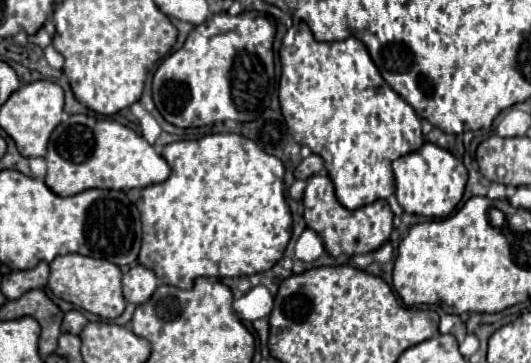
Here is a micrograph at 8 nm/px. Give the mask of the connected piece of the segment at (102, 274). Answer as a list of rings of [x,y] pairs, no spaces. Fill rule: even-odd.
[[[70,253],[70,255],[56,257],[50,263],[48,287],[56,297],[72,303],[76,309],[90,311],[104,319],[116,319],[122,315],[122,311],[126,307],[120,279],[122,279],[122,271],[114,263],[110,263],[106,259],[94,259],[94,257]]]

